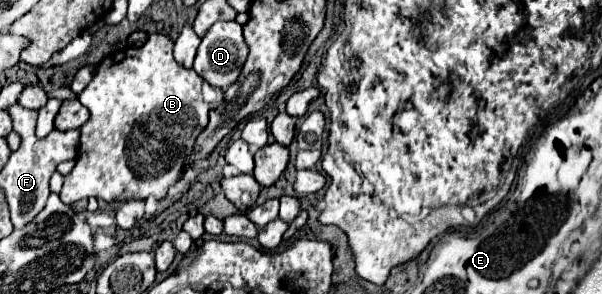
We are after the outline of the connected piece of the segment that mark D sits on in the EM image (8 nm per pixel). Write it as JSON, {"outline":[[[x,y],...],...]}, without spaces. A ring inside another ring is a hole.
{"outline":[[[217,21],[203,37],[199,49],[197,49],[197,57],[193,63],[193,69],[213,87],[217,89],[227,89],[231,83],[237,81],[241,67],[247,59],[247,45],[243,41],[243,33],[241,33],[241,25],[237,21]]]}

